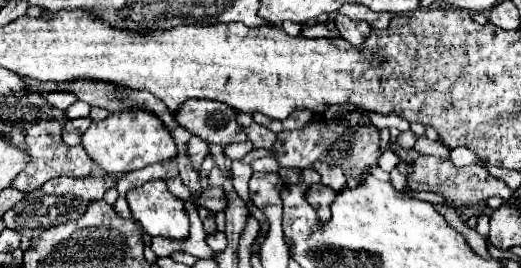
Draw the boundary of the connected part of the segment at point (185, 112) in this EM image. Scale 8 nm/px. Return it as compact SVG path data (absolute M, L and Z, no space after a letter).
M188 99L178 111L174 111L174 119L192 135L220 147L230 143L242 143L248 139L236 123L236 111L232 107L226 107L226 103Z

